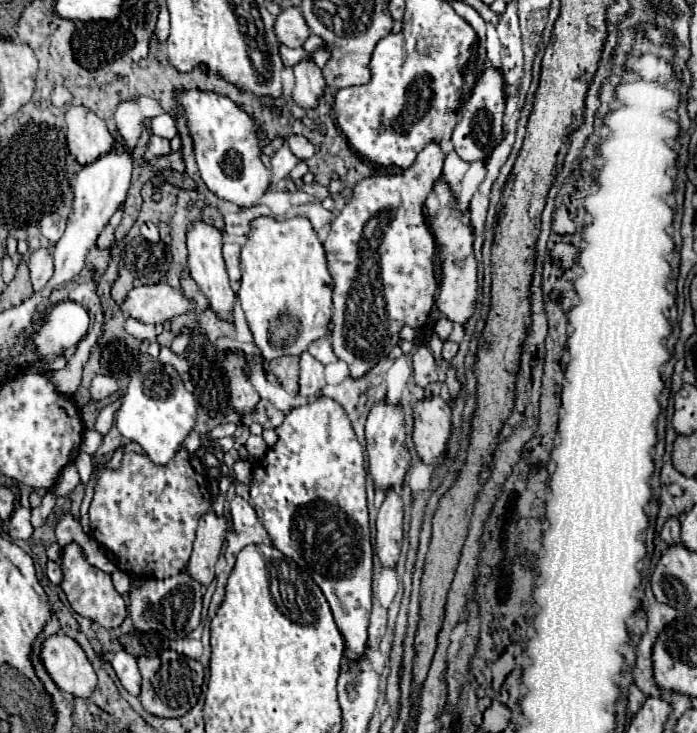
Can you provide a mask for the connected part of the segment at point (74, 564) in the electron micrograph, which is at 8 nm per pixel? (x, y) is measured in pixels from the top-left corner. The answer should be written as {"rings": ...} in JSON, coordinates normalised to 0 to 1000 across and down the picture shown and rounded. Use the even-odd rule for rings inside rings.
{"rings":[[[99,741],[90,746],[90,754],[88,754],[88,776],[90,776],[90,784],[93,784],[93,793],[88,795],[88,804],[93,806],[102,828],[119,839],[119,842],[128,842],[131,847],[154,855],[154,858],[165,858],[176,850],[176,844],[182,842],[182,828],[179,828],[179,820],[176,814],[165,806],[162,795],[159,795],[159,784],[156,782],[148,782],[145,776],[133,774],[122,757],[119,757],[119,749],[110,744],[110,741]]]}

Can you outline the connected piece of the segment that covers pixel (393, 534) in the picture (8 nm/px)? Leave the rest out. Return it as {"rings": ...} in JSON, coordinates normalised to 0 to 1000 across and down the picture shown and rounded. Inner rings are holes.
{"rings":[[[558,664],[552,670],[552,683],[541,703],[541,730],[538,749],[549,774],[567,774],[575,752],[578,735],[578,686],[572,670]]]}

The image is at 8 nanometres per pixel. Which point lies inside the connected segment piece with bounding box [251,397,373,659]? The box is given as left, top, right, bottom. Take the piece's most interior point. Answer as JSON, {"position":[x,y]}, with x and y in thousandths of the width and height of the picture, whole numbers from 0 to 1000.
{"position":[443,668]}

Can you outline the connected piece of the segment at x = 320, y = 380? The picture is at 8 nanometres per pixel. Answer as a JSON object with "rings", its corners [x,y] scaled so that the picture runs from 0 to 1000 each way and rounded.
{"rings":[[[435,482],[429,492],[429,542],[449,544],[466,528],[463,495],[458,495],[449,484]]]}

